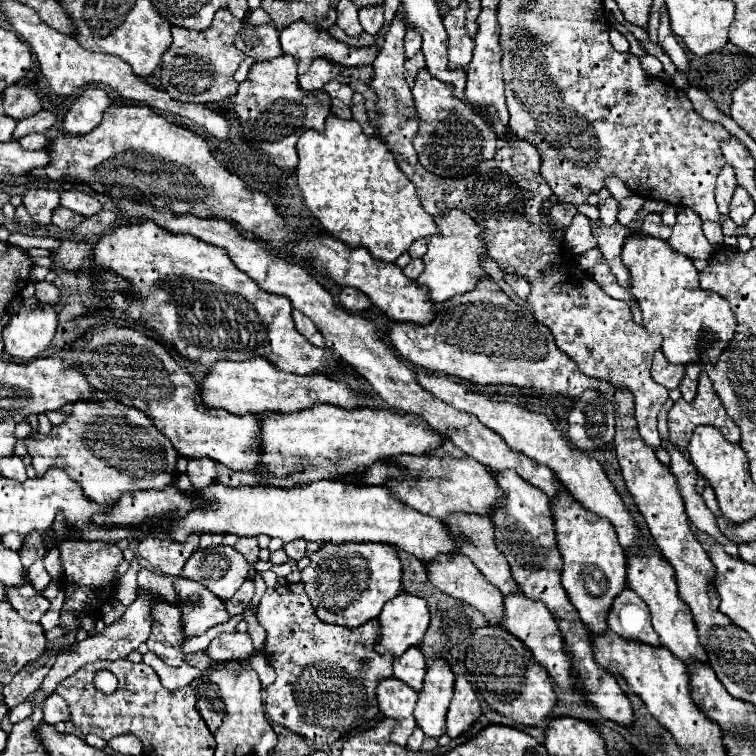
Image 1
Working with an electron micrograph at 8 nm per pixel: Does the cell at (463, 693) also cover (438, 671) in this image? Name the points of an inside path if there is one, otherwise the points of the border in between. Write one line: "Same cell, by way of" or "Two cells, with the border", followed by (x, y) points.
Two cells, with the border (447, 734), (446, 719), (451, 700), (453, 699), (454, 685), (457, 676)

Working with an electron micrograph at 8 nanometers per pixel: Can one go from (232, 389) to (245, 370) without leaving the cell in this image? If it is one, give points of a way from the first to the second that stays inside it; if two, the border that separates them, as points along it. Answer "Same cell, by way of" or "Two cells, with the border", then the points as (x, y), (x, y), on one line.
Same cell, by way of (234, 389)

